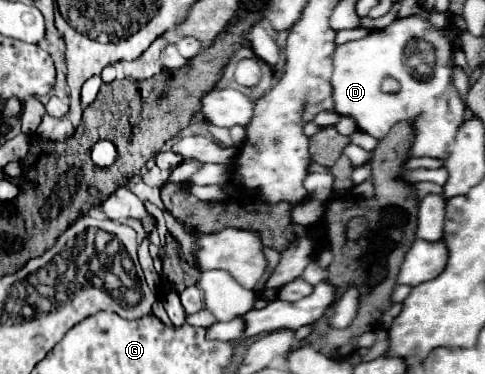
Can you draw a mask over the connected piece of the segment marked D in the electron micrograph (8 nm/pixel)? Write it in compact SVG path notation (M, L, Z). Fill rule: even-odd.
M421 16L399 18L389 24L383 32L369 34L361 40L345 42L335 50L335 70L331 78L335 108L339 114L349 114L355 118L357 126L377 140L381 140L389 128L405 118L415 120L417 140L413 144L413 156L429 156L445 160L455 144L455 132L463 122L463 100L453 86L451 68L451 36L449 32L439 32L431 26L431 22L423 20ZM411 40L425 40L433 46L437 54L437 66L431 66L431 74L415 76L411 74L405 62L405 46ZM391 76L399 80L401 90L399 94L385 94L381 92L381 82Z

